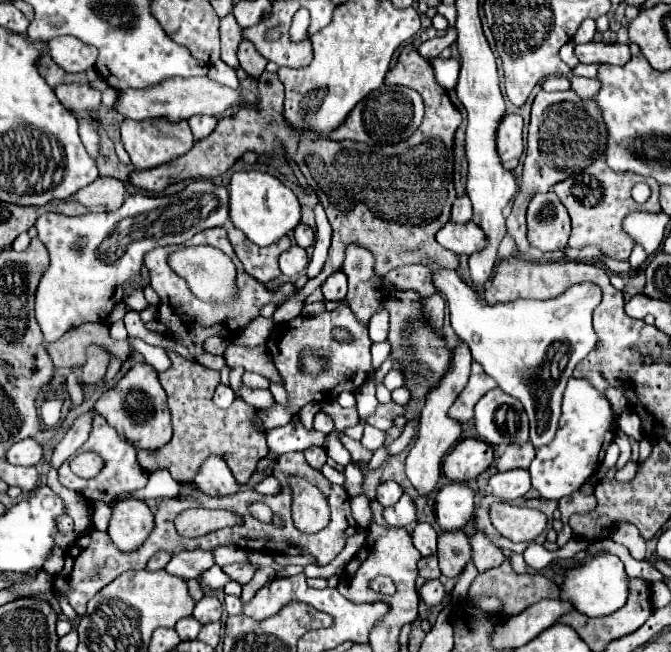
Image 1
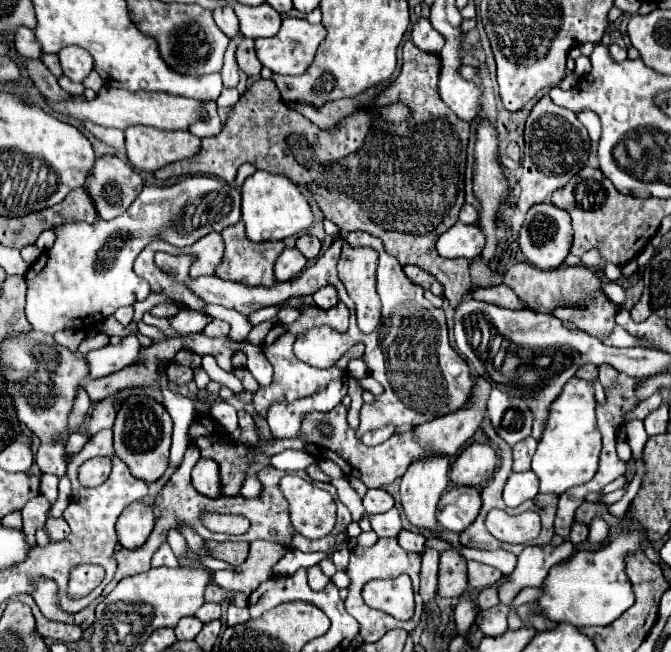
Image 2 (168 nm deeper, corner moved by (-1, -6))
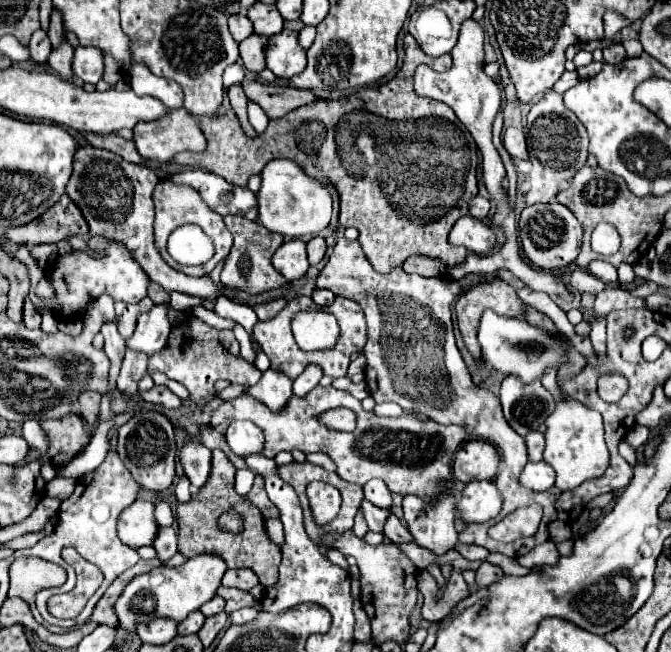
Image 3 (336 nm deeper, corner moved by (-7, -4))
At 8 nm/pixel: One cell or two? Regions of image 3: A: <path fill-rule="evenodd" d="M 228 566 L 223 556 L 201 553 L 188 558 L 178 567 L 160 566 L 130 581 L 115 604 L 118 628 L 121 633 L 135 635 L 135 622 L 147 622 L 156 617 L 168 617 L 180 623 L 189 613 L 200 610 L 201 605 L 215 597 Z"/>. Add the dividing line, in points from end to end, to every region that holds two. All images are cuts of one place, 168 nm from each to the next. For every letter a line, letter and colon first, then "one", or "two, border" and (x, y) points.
A: one

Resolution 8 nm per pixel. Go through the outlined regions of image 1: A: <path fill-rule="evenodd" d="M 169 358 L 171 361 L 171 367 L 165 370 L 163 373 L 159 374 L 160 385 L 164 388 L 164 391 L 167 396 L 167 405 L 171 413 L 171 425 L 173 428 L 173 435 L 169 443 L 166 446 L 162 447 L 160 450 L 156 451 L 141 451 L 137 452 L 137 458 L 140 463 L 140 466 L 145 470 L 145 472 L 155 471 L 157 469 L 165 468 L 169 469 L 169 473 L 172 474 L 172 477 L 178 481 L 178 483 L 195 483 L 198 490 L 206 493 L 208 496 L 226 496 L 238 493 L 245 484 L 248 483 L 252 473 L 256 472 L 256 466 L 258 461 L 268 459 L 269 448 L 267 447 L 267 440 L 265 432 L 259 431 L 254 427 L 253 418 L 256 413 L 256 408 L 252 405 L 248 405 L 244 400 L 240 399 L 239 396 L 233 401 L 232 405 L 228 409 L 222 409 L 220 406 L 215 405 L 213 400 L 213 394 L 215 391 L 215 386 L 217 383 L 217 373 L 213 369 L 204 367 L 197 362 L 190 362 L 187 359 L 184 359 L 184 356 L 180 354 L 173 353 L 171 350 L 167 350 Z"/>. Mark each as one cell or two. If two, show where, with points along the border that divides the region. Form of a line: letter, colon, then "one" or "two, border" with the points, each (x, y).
A: two, border (193, 480), (203, 462), (210, 455), (217, 455), (242, 486)

